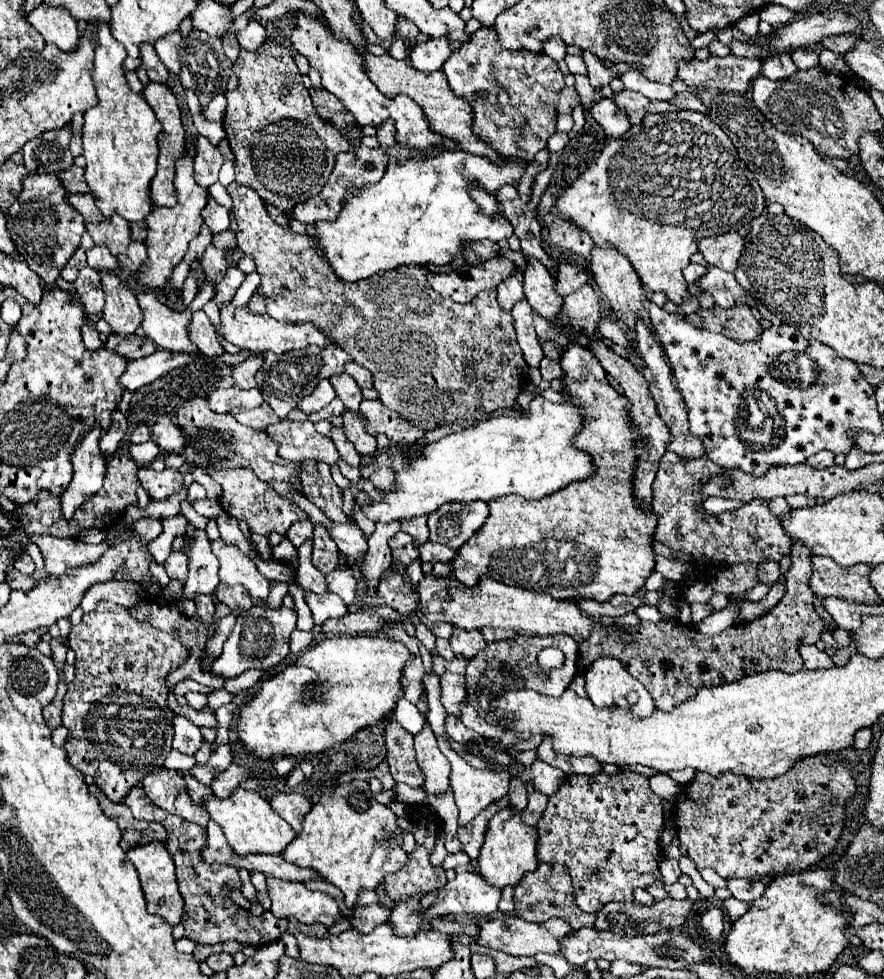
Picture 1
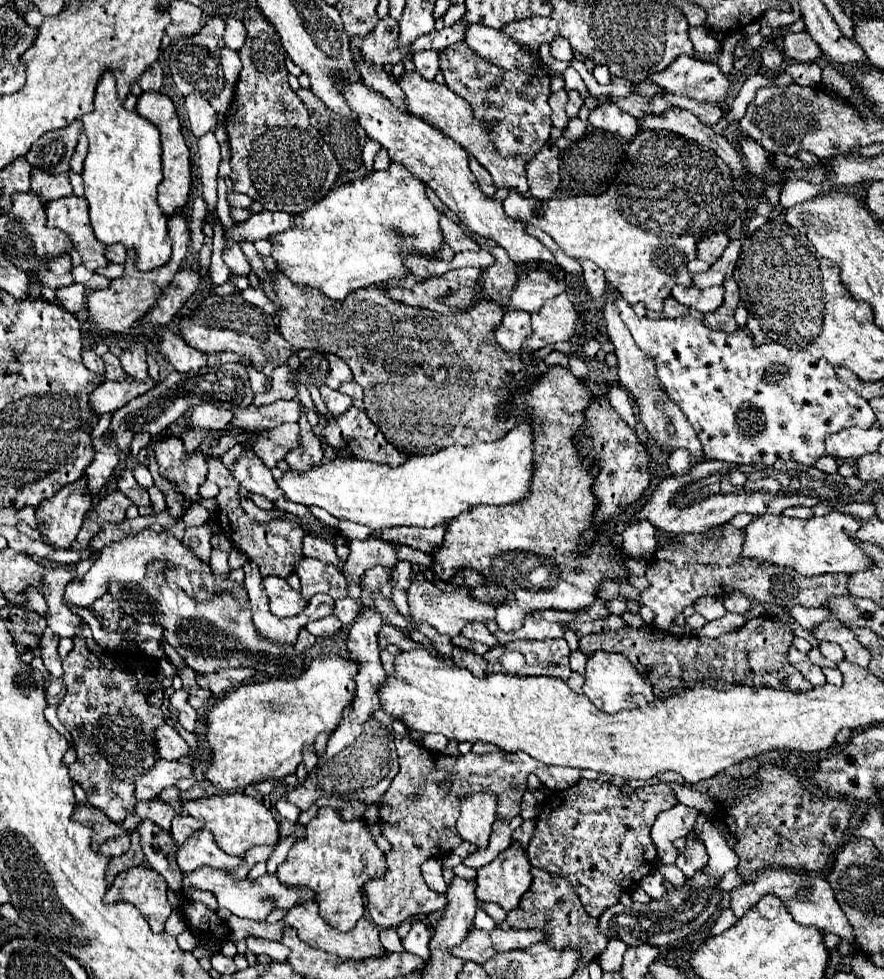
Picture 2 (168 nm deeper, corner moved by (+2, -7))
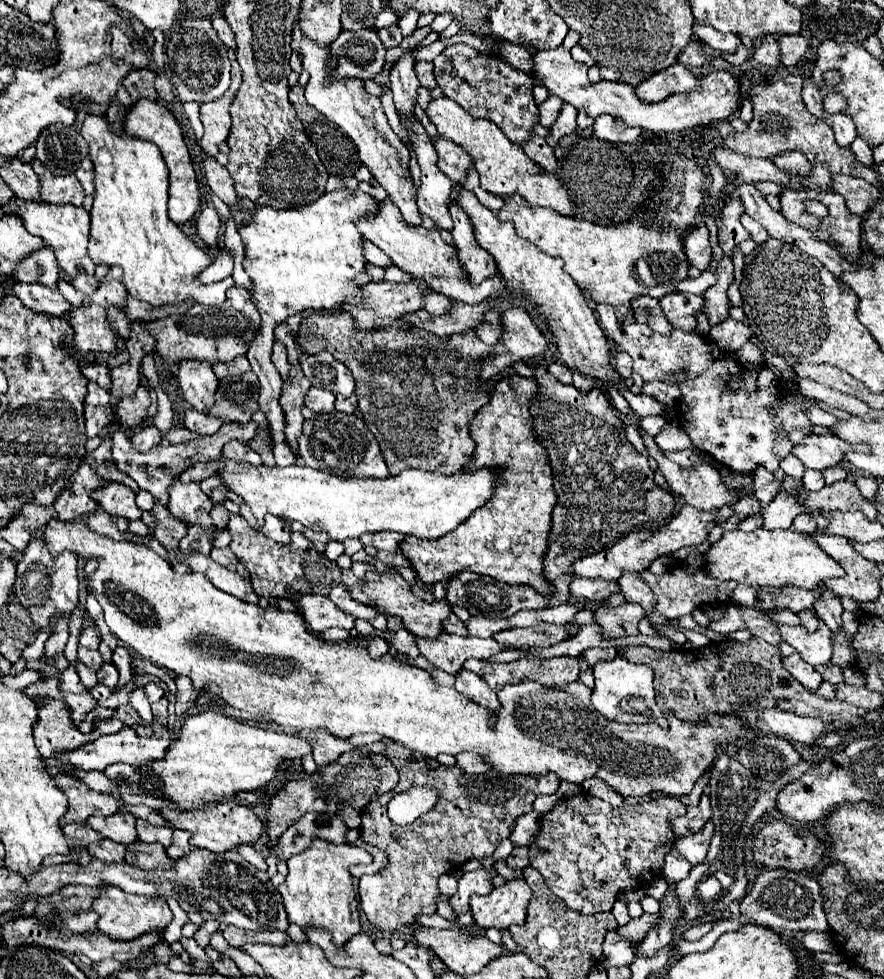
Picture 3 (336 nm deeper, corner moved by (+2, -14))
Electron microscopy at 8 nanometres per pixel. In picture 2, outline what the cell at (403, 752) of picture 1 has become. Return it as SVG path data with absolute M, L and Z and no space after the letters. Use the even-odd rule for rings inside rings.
M396 735L394 743L396 743L396 751L398 751L400 771L392 779L386 795L380 801L380 819L384 823L382 825L384 827L384 837L392 843L394 849L386 855L386 863L388 863L386 875L382 879L372 879L364 885L364 891L366 891L366 897L368 897L368 911L374 919L374 923L380 925L380 927L398 927L406 919L412 919L416 915L428 915L428 913L434 913L434 911L440 911L440 909L446 907L446 895L436 893L427 886L426 881L422 879L420 865L430 857L448 855L462 841L458 837L456 825L454 825L456 819L458 819L458 813L460 813L458 797L462 793L474 793L478 789L490 789L492 793L498 795L498 815L502 819L512 819L518 813L518 805L520 805L520 799L522 799L524 791L504 791L506 787L510 787L510 789L526 787L524 779L530 773L534 773L534 775L538 775L538 779L542 781L544 787L548 787L548 789L566 789L566 787L578 783L580 773L582 773L580 769L574 769L574 767L550 767L550 765L546 767L540 761L530 759L526 753L512 753L512 755L500 755L500 753L476 755L476 753L468 753L468 755L458 755L456 761L454 761L454 757L444 757L442 753L432 753L432 751L426 751L424 747L420 747L420 745L414 745L408 735ZM444 779L452 781L450 793L442 793L442 789L438 787L438 783L444 781Z

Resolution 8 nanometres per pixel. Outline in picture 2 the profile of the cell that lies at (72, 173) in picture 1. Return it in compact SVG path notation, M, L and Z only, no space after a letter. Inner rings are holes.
M32 169L32 191L40 193L46 201L62 199L72 195L72 185L68 173L62 175L48 175L40 169Z

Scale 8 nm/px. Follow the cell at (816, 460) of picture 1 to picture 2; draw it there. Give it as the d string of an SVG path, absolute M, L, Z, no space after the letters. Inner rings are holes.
M830 455L820 457L820 459L814 463L814 467L816 467L816 469L820 469L820 471L824 471L824 473L836 473L836 469L838 469L836 459L834 459L834 457L830 457Z

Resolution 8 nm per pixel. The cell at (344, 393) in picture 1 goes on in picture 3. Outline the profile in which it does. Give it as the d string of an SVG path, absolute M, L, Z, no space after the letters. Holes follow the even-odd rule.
M310 388L304 396L304 406L308 406L312 412L330 414L334 412L334 394L320 388Z

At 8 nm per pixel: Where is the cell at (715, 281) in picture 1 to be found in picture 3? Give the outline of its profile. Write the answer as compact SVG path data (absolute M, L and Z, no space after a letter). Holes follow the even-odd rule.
M672 292L666 294L664 298L660 298L660 306L662 312L666 314L668 322L672 324L674 330L684 330L684 332L692 332L696 326L696 312L702 310L704 298L702 296L694 296L694 294L680 294L680 292Z

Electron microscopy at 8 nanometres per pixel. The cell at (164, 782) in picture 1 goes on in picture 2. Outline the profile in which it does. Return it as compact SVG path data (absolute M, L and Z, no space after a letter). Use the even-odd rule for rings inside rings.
M154 797L154 799L148 799L148 801L138 801L136 803L136 813L142 819L154 821L162 829L170 829L170 823L172 823L172 819L176 815L174 809L172 809L172 805L166 803L166 801L162 801L160 797Z

